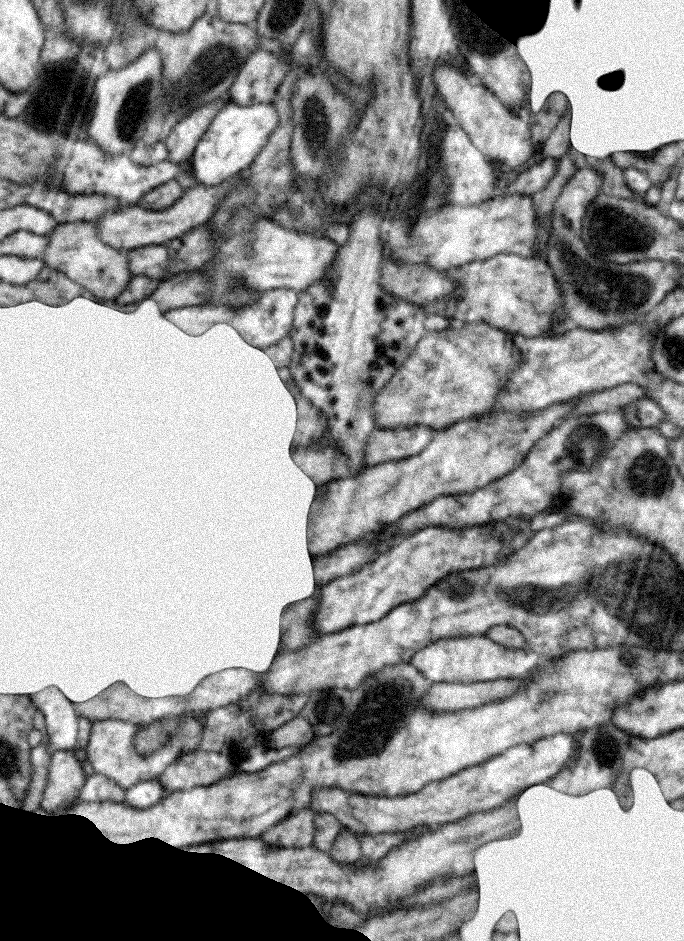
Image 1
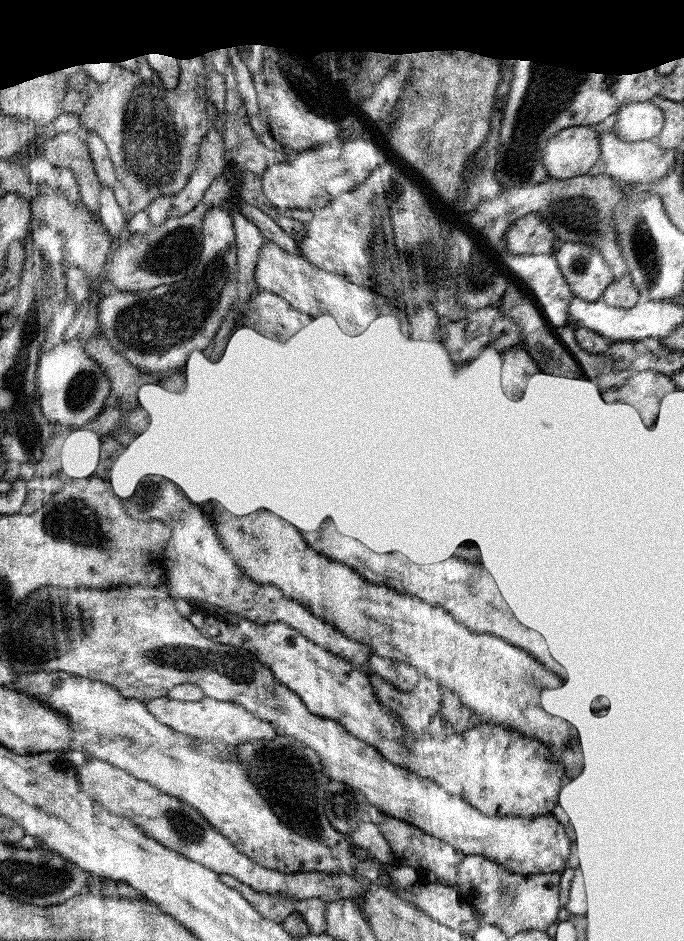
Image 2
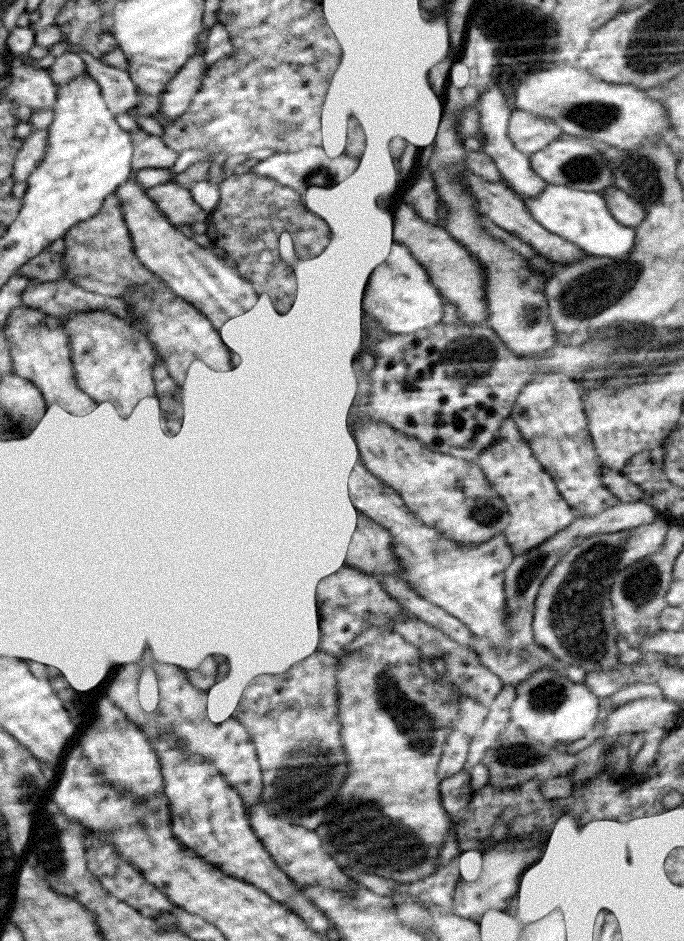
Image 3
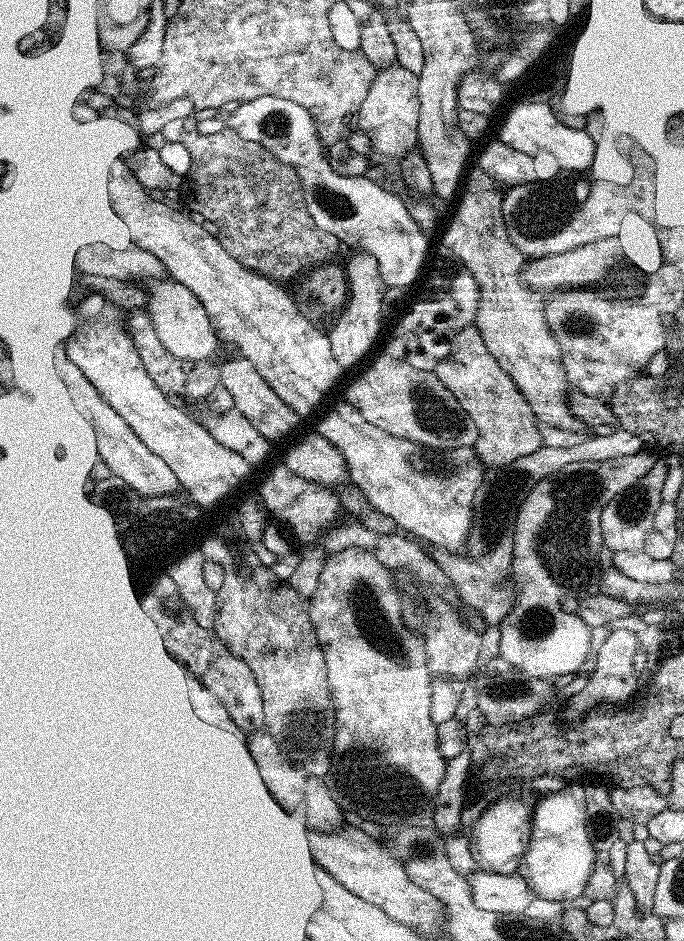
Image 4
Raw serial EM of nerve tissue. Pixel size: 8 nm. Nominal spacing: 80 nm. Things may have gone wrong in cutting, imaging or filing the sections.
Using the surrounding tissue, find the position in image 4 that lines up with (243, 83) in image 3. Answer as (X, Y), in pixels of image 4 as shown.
(199, 40)

